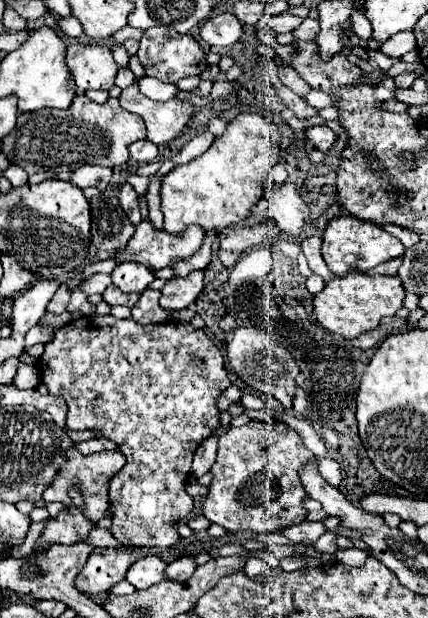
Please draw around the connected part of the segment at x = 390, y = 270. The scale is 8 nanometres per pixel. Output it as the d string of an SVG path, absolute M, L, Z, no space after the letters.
M396 257L396 259L392 259L390 263L384 261L384 263L376 265L374 269L370 269L368 275L396 275L396 271L398 271L398 267L400 267L400 261L402 261L402 257Z

